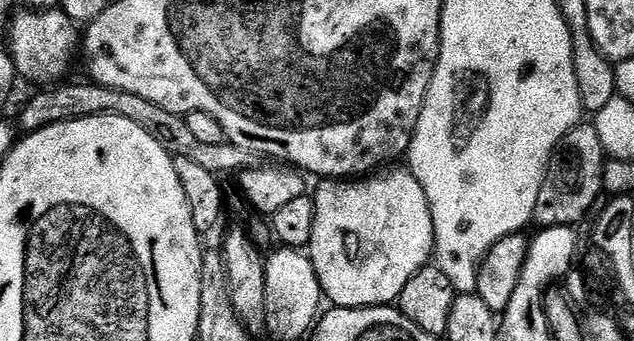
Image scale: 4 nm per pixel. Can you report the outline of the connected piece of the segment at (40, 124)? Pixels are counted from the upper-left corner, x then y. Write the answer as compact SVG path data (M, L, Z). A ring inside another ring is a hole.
M96 83L88 84L67 85L55 91L53 91L54 89L47 89L38 92L41 94L35 96L21 113L21 121L26 128L25 131L29 133L40 131L50 124L64 123L65 120L84 119L87 116L117 115L133 121L134 124L141 125L166 152L172 155L172 158L186 157L215 174L225 175L229 171L235 173L252 164L251 153L239 146L233 146L226 141L221 145L202 144L191 132L184 116L169 113L168 110L161 109L153 102L138 97L137 94L131 94L123 90L113 90L111 87L103 87Z

